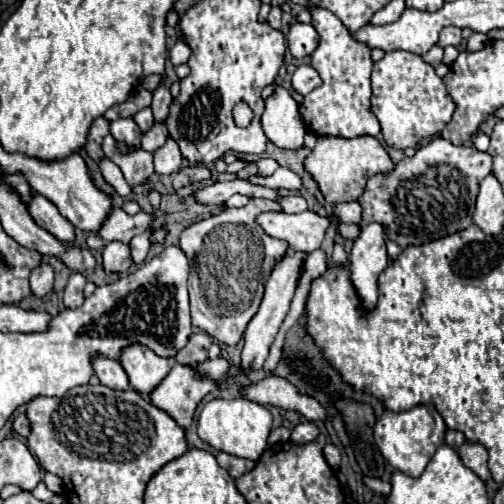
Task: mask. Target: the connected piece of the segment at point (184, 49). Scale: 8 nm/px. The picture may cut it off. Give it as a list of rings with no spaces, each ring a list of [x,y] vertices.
[[[178,40],[176,46],[170,50],[170,60],[174,66],[180,66],[180,64],[186,64],[188,62],[188,56],[190,56],[190,48],[186,42]]]

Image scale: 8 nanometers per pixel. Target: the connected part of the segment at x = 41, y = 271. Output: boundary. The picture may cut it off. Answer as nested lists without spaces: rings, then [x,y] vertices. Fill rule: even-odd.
[[[44,260],[38,268],[32,270],[32,276],[30,276],[30,288],[32,288],[32,294],[36,298],[42,298],[46,296],[54,286],[54,270],[52,266]]]

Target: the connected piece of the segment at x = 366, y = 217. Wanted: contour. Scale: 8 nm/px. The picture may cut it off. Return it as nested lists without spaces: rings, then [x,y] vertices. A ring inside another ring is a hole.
[[[438,136],[418,148],[412,158],[398,162],[392,172],[368,178],[366,190],[358,200],[362,204],[362,226],[368,222],[384,226],[388,256],[394,260],[410,244],[424,244],[468,228],[480,180],[490,172],[492,156],[488,152],[466,144],[454,146]]]

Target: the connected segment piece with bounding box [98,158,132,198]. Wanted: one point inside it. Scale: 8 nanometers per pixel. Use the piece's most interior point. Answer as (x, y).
(111, 172)

